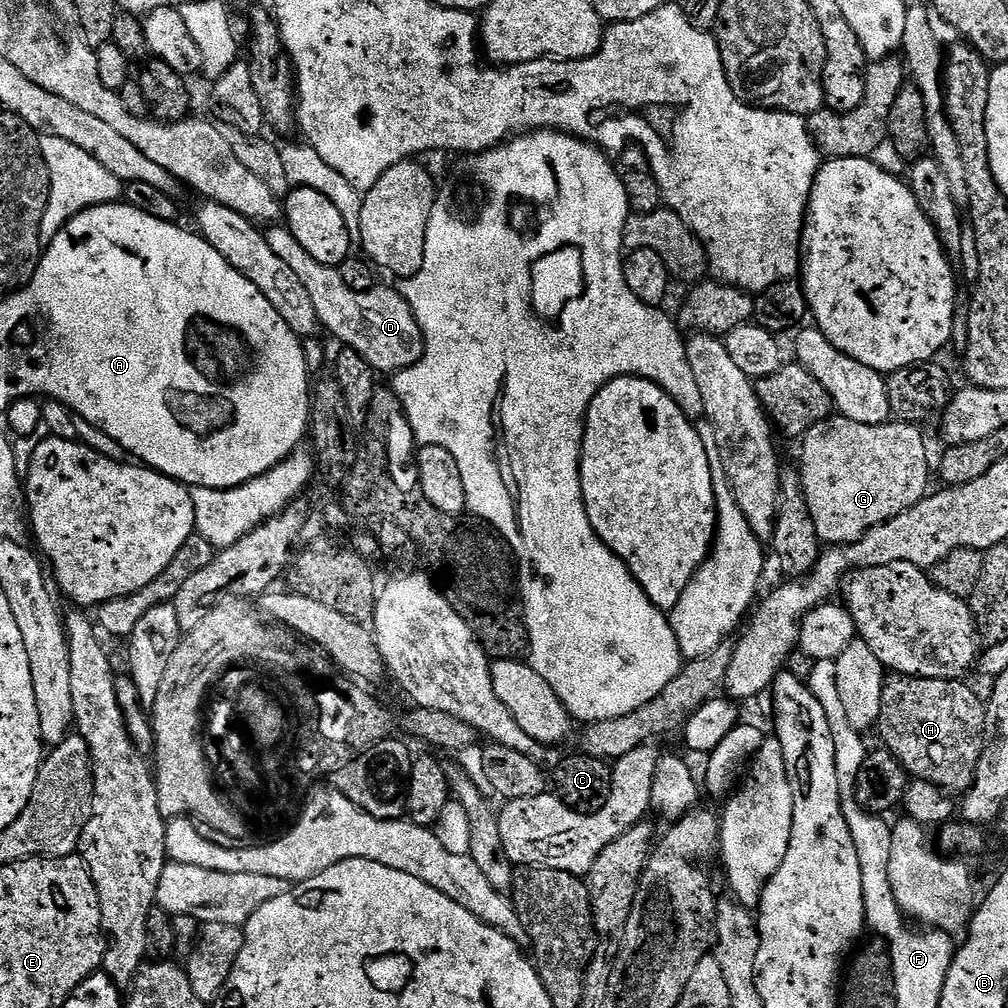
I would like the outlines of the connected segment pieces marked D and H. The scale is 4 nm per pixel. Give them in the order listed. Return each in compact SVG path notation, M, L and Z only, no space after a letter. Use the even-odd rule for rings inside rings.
M272 226L266 235L270 247L286 260L306 286L314 302L319 325L341 340L341 345L353 348L377 373L395 374L414 366L424 353L424 335L416 321L414 310L395 287L377 286L365 292L355 292L342 282L339 267L331 268L314 258L294 238L287 226Z
M889 675L882 690L878 725L879 743L892 751L909 777L934 782L934 786L953 794L968 791L984 749L986 704L964 683L963 679Z

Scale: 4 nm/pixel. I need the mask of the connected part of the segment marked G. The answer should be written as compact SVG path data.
M836 414L818 422L803 436L798 465L800 484L804 488L810 518L814 518L814 530L818 530L825 545L852 544L874 526L910 510L924 499L929 491L928 448L920 430L907 422L864 426L862 422L850 422L845 416Z

